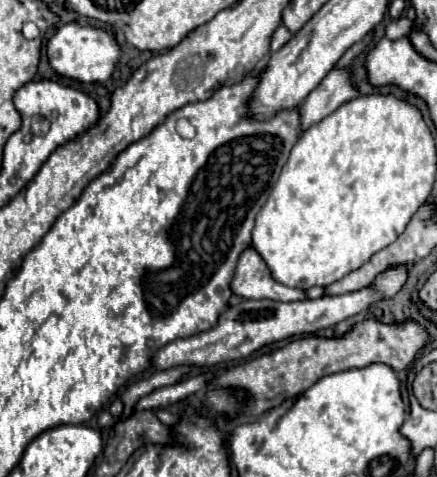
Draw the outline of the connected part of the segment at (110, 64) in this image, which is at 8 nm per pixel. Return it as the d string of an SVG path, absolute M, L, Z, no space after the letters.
M66 23L62 25L48 41L48 59L50 65L64 77L84 81L84 83L102 83L106 81L122 55L122 45L118 43L116 33L106 31L102 27L92 25L78 25L78 23Z

